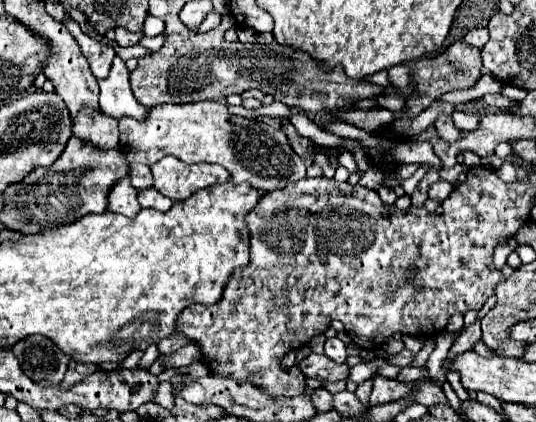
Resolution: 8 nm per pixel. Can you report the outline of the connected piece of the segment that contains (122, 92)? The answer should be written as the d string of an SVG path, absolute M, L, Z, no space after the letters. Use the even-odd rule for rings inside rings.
M115 56L112 71L106 79L98 79L100 85L100 111L108 117L134 117L144 119L144 105L136 101L128 81L128 67L126 63Z

